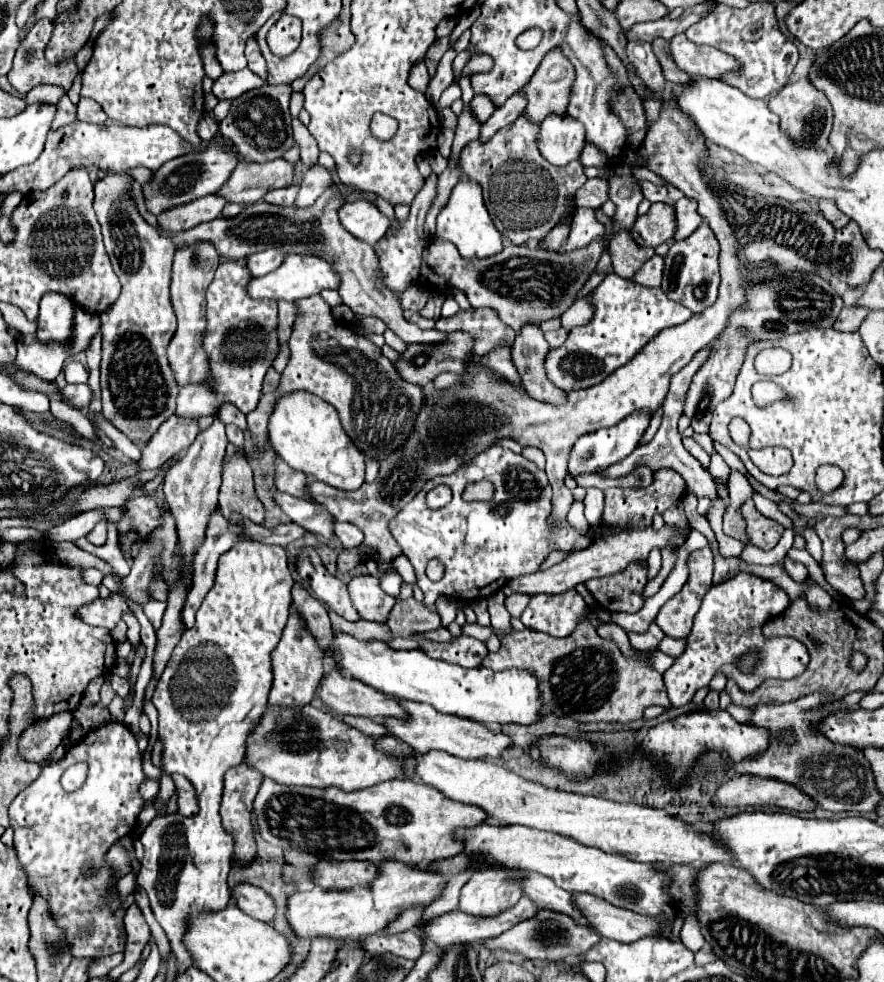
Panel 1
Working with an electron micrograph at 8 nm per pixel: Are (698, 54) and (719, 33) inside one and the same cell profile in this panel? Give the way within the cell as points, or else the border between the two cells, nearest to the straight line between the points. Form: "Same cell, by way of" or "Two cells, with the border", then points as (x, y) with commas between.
Two cells, with the border (685, 33), (690, 41), (698, 45), (715, 47), (740, 61), (741, 71), (735, 72), (735, 74), (727, 74), (723, 76), (723, 80)

